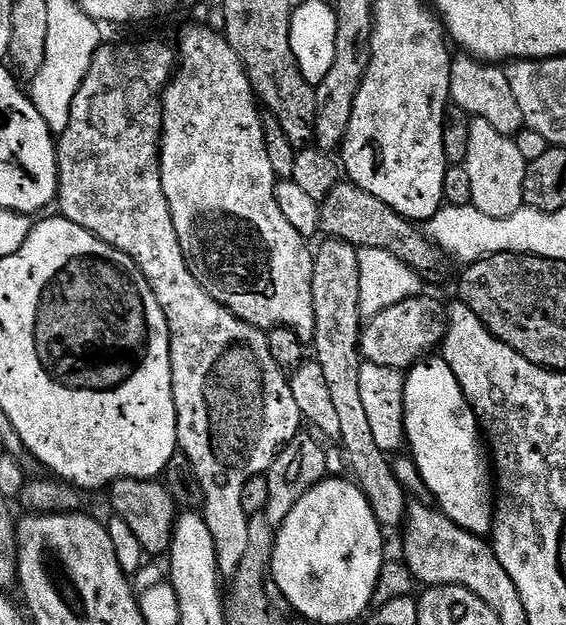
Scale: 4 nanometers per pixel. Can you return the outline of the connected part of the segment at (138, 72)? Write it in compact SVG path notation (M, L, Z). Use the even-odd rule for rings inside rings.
M143 42L139 47L131 44L100 43L98 50L93 54L89 74L85 74L85 82L81 82L81 86L77 90L77 98L73 98L73 110L69 110L69 126L65 126L65 134L61 134L57 138L59 153L57 208L66 220L77 222L77 226L81 226L81 230L89 230L97 238L101 238L101 242L121 250L121 254L129 254L129 258L133 258L133 262L137 262L141 274L145 274L145 278L149 282L149 290L153 290L153 295L157 297L157 303L160 304L161 310L165 314L165 322L169 326L169 338L171 339L171 377L173 378L173 402L177 410L178 451L189 458L189 462L197 474L197 482L201 482L201 490L203 491L201 519L209 526L209 534L213 534L213 546L217 550L219 575L223 578L233 578L237 574L241 562L245 559L245 549L249 547L249 518L245 514L245 506L241 506L241 493L245 490L245 482L249 482L249 478L266 473L284 446L292 438L300 435L305 421L301 410L297 410L297 401L293 399L293 390L284 369L279 368L277 362L273 362L273 354L269 354L267 332L237 318L225 306L221 306L221 302L217 302L211 297L201 286L201 282L197 282L197 278L193 278L193 274L185 262L181 242L177 242L177 230L173 230L169 202L165 202L165 194L161 190L161 166L159 165L159 141L163 138L163 92L174 76L176 67L176 49L163 42Z

